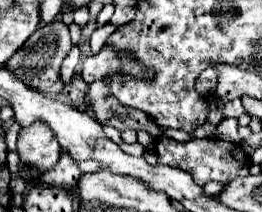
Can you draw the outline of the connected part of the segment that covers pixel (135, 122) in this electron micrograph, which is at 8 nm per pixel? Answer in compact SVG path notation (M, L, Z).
M94 82L88 90L88 98L84 102L84 106L92 106L96 120L102 126L112 126L116 130L144 130L148 132L154 140L162 138L164 132L162 128L146 114L142 114L140 110L132 110L122 106L104 86L104 82Z

